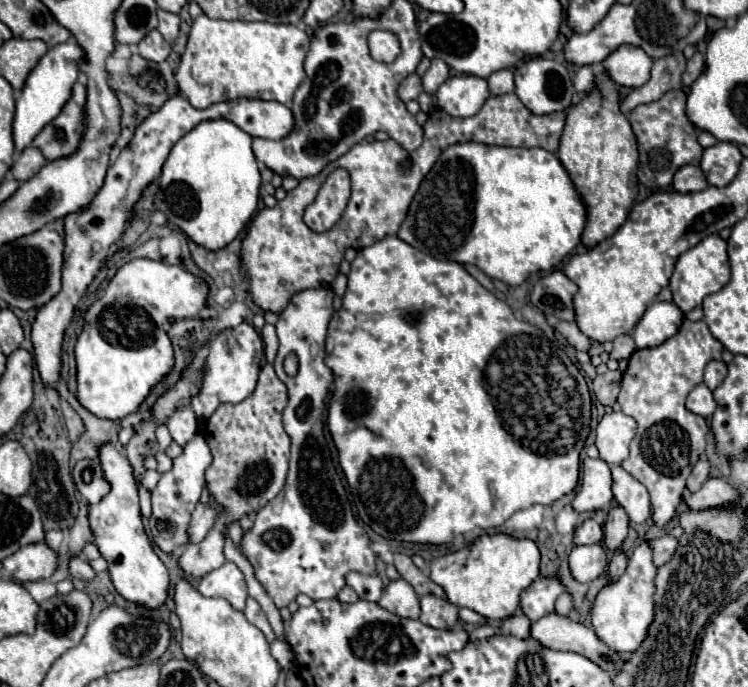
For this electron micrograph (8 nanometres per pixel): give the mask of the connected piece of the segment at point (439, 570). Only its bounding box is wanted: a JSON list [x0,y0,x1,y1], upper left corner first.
[430,534,540,620]

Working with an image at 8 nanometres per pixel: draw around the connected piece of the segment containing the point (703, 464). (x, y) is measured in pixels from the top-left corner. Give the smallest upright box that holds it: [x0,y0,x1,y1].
[686,460,710,492]

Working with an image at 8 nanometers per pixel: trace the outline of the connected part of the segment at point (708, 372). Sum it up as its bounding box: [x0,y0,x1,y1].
[704,360,726,390]

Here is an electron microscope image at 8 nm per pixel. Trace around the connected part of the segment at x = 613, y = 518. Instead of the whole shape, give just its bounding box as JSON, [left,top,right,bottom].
[602,506,628,552]

